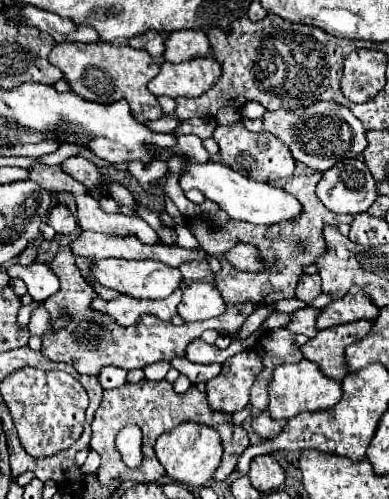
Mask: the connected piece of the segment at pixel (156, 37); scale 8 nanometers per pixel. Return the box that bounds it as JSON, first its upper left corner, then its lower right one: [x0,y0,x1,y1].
[139,31,163,59]

